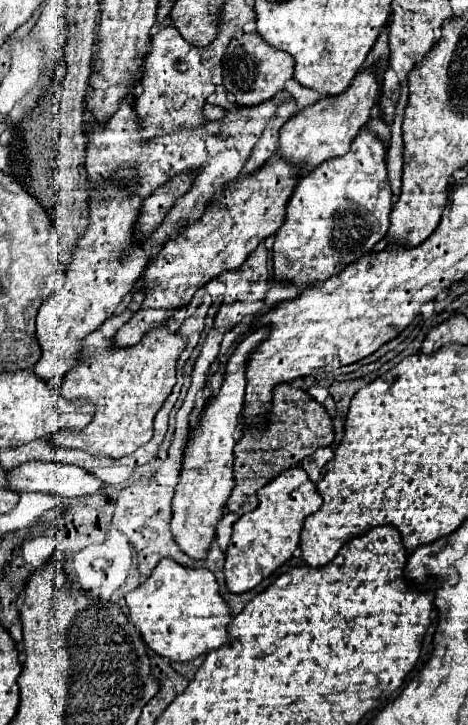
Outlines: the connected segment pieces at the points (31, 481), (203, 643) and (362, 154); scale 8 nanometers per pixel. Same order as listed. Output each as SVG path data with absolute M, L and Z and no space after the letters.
M25 463L7 473L7 487L13 491L43 491L63 497L85 497L107 487L89 471L65 463Z
M161 559L147 581L125 595L125 601L129 619L141 633L145 645L161 657L183 663L227 643L227 627L233 617L219 595L213 573L205 567L191 569L173 563L173 559Z
M361 129L351 143L351 151L345 157L329 159L299 179L287 203L285 221L275 233L275 243L273 243L275 279L289 279L293 285L305 285L309 281L321 283L331 275L339 273L345 265L369 253L371 247L385 237L389 229L391 197L393 197L389 187L385 155L387 155L387 145L375 133Z

